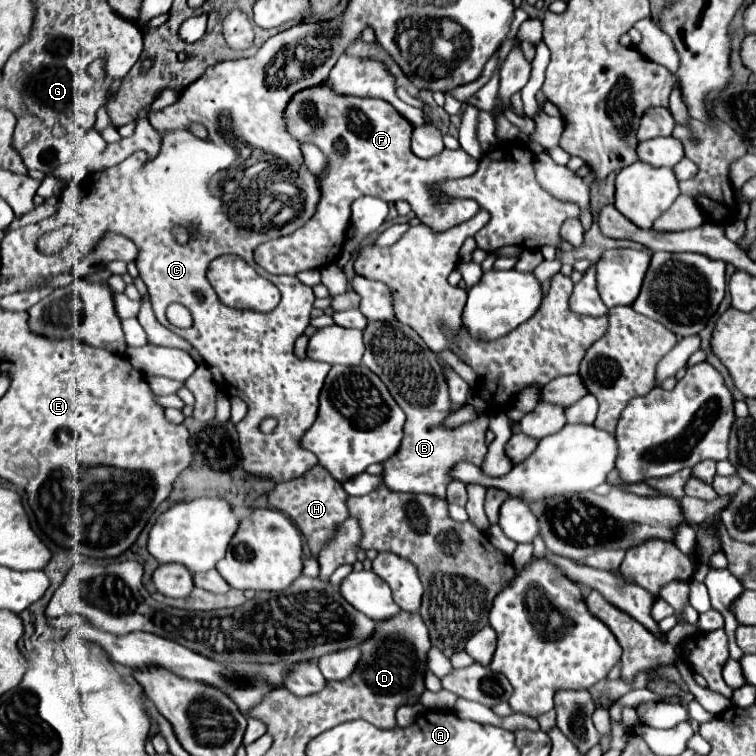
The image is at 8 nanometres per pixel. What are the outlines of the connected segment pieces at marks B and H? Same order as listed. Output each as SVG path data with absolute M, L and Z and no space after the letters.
M398 320L370 322L364 328L364 364L378 374L386 384L392 398L406 414L404 438L394 456L382 462L382 480L392 492L414 492L442 496L446 486L452 482L450 470L458 462L472 462L482 466L488 452L484 434L488 430L488 416L480 414L474 422L464 424L456 430L442 428L442 420L450 414L448 384L442 376L438 356L424 344L424 340L406 324Z
M320 464L296 480L276 484L274 490L268 494L268 500L276 510L288 514L294 520L298 530L308 540L312 554L318 554L322 544L330 540L334 528L348 518L348 508L346 508L348 494L342 490L342 484L336 482L330 476L330 472L326 472L326 468L322 468Z

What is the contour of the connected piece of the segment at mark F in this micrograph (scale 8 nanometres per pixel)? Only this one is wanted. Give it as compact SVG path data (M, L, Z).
M332 96L318 118L314 144L328 156L326 192L322 192L316 214L302 228L256 248L256 264L270 270L270 274L294 276L302 270L322 268L340 258L350 224L350 204L360 196L380 196L384 202L406 200L418 220L432 232L446 232L470 220L480 210L474 200L454 200L444 206L430 200L432 184L448 178L472 176L478 170L478 160L468 156L462 148L444 150L428 160L414 156L410 150L410 122L384 100Z

